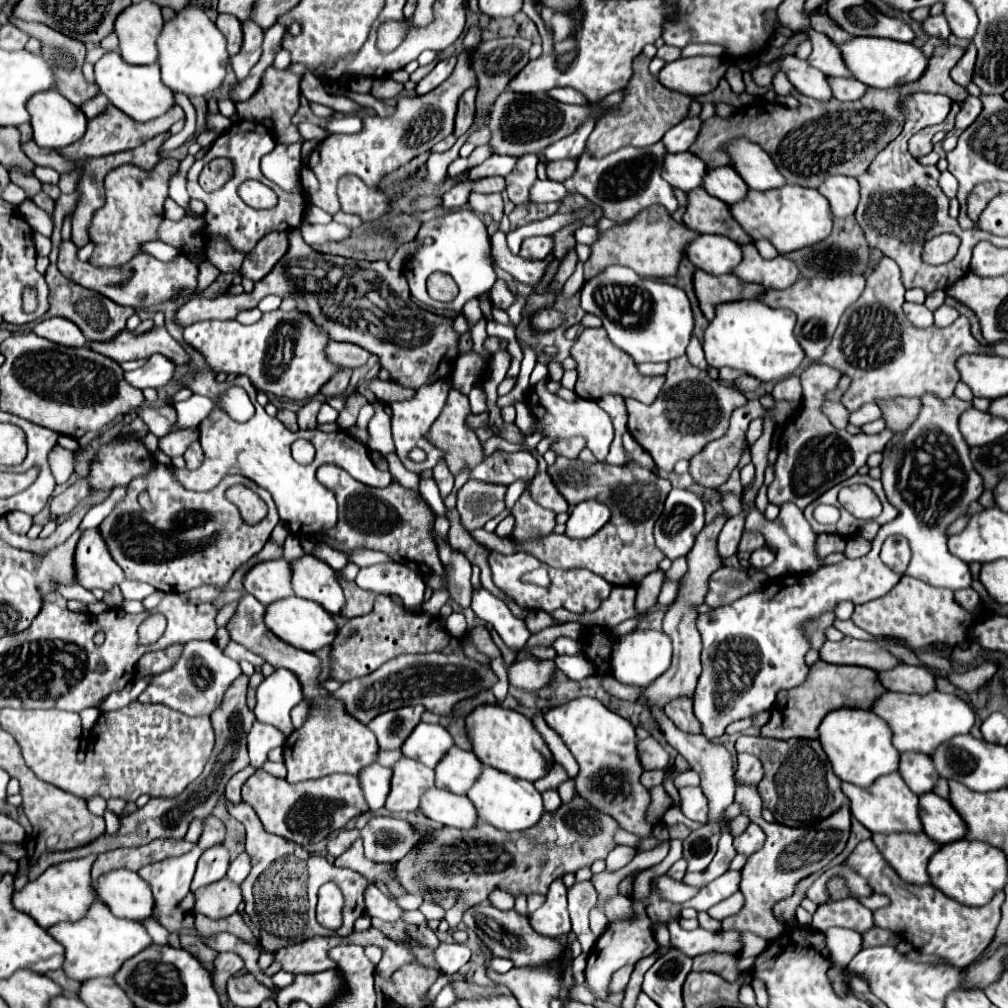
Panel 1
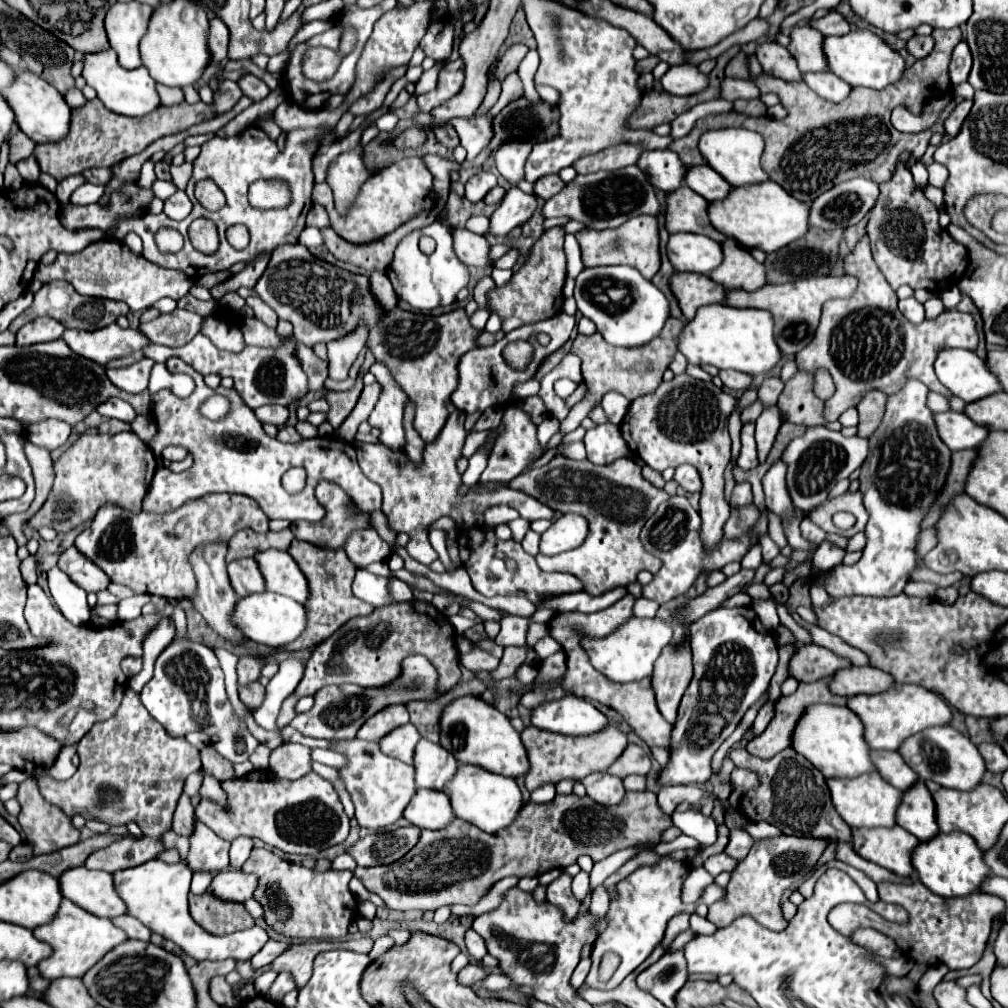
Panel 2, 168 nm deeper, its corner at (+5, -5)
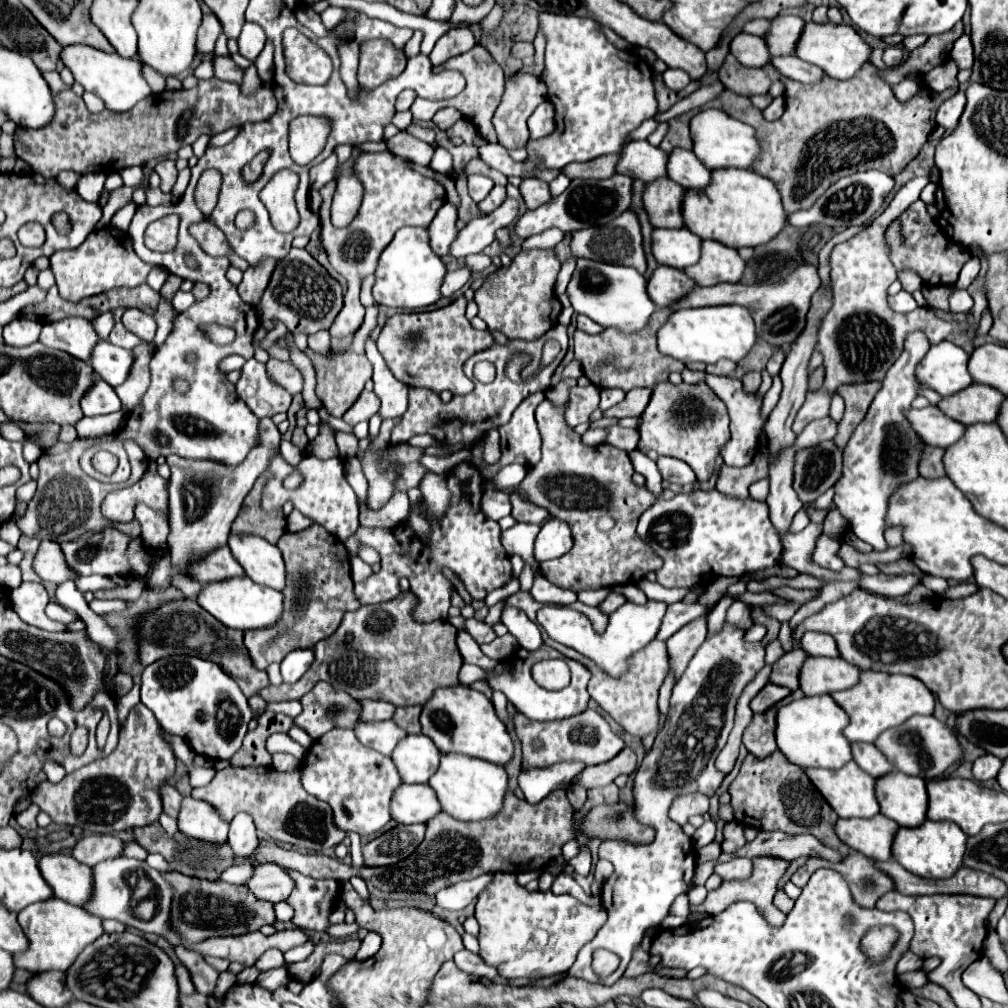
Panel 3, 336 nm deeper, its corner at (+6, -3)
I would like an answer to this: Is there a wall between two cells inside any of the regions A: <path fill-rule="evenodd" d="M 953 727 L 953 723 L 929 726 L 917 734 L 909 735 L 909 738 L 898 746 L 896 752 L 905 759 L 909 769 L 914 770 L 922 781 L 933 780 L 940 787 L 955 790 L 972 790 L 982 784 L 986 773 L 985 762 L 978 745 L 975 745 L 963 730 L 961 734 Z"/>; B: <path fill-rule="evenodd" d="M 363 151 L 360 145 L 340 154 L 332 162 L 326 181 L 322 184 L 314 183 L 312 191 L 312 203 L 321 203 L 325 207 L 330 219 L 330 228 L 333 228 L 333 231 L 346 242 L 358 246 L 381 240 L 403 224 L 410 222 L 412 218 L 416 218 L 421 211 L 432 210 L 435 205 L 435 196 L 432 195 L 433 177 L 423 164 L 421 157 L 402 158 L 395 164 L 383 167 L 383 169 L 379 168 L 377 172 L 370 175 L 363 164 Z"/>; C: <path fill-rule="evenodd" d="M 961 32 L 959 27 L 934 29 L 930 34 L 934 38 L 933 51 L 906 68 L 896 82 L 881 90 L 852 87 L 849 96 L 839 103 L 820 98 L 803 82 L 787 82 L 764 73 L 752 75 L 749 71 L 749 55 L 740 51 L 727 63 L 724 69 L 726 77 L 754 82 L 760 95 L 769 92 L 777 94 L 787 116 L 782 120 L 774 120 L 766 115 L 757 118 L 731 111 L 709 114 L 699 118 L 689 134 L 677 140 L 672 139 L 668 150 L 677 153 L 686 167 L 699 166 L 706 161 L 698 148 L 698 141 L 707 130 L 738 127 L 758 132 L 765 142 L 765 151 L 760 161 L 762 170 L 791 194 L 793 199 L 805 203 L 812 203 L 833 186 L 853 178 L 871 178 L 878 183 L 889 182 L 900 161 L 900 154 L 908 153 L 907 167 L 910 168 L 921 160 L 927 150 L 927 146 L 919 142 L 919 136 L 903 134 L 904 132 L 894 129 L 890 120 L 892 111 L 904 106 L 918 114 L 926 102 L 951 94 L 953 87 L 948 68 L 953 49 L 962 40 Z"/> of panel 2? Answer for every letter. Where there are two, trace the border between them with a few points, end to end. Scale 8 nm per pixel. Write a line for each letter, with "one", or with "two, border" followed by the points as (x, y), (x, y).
A: one
B: two, border (370, 175), (363, 182), (354, 202), (344, 215), (333, 208), (331, 189), (326, 181)
C: one

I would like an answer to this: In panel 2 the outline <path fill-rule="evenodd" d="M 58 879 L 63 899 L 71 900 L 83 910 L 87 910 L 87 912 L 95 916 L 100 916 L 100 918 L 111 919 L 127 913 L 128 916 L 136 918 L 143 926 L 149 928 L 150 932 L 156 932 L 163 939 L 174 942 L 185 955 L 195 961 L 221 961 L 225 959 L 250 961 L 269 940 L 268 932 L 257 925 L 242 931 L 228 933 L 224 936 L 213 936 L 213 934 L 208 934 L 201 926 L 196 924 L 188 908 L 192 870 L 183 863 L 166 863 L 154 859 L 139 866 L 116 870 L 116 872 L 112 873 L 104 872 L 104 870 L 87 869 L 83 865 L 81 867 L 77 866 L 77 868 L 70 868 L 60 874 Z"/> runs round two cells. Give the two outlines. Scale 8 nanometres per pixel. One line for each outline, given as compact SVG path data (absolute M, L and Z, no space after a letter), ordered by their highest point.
M154 859L139 866L112 872L114 889L124 899L126 913L139 920L150 932L174 942L185 955L195 961L251 960L269 940L268 932L257 925L224 936L208 934L193 921L188 908L188 895L192 882L192 870L183 863L166 863Z
M83 865L70 868L60 874L58 879L63 899L71 900L90 914L107 919L125 915L127 907L125 907L124 899L121 899L117 890L114 889L112 873L104 872L104 870L87 869Z

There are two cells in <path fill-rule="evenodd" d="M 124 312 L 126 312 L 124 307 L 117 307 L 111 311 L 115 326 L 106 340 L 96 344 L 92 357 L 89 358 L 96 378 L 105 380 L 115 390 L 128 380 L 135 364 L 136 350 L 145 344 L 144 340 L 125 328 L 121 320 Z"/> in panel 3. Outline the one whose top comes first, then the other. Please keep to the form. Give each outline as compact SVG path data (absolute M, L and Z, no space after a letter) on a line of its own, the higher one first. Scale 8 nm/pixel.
M117 307L111 311L114 316L115 326L106 340L111 342L111 344L115 344L115 346L136 352L138 347L145 344L145 342L139 336L133 334L133 332L129 332L127 328L125 328L121 320L124 312L126 312L126 308L124 307Z
M102 340L94 347L89 363L96 378L105 380L116 390L128 380L136 355L136 352Z

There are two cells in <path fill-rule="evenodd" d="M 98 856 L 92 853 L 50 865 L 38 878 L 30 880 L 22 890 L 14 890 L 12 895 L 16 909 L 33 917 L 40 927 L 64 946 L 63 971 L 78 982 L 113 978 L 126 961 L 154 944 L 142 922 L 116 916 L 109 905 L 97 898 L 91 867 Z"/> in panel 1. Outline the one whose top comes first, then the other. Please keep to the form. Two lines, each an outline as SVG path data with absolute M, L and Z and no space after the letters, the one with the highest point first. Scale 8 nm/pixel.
M92 853L79 859L50 865L38 878L30 880L22 890L14 890L14 907L33 917L36 923L46 930L53 928L53 925L81 921L98 899L91 876L91 867L98 856L99 854Z
M99 899L90 906L89 913L81 921L53 925L53 928L47 931L64 946L64 973L78 982L100 977L113 978L126 961L154 944L142 922L116 916L109 905Z

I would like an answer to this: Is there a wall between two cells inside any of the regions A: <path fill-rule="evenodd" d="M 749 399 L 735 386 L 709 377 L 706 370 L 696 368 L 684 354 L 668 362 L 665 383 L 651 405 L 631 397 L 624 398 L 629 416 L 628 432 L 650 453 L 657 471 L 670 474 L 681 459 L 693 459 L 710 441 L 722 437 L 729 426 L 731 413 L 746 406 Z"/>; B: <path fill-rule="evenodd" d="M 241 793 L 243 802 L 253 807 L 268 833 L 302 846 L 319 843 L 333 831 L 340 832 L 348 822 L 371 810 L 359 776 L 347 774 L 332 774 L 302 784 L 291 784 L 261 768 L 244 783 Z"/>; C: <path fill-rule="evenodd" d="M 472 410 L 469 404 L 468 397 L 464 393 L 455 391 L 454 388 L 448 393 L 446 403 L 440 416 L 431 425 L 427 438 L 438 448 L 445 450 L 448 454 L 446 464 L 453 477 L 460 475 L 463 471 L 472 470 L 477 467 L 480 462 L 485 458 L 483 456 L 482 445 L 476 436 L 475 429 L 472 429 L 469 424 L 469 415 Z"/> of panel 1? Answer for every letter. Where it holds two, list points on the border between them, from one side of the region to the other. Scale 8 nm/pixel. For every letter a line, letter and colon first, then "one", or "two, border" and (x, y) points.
A: one
B: one
C: one

